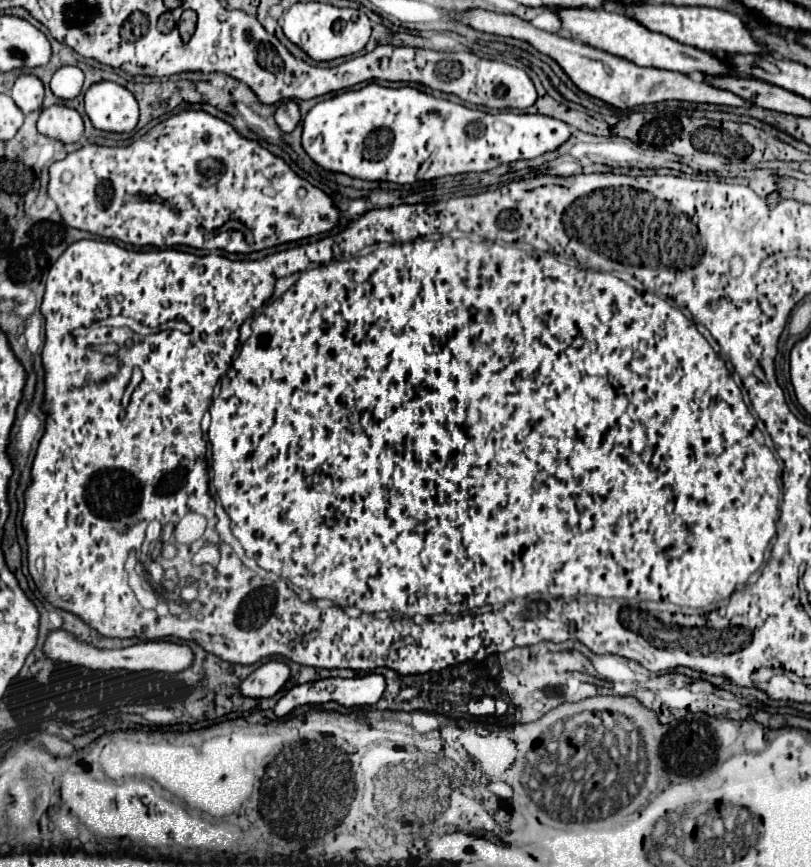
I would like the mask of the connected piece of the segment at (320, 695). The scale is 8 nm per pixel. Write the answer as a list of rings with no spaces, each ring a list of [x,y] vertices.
[[[368,674],[364,678],[326,678],[326,680],[316,680],[316,682],[308,682],[308,684],[300,684],[290,688],[274,706],[274,714],[278,718],[286,716],[290,710],[294,710],[296,706],[304,706],[304,704],[324,704],[324,702],[338,702],[346,708],[352,706],[372,706],[380,700],[382,692],[384,692],[386,684],[384,678],[380,674]]]

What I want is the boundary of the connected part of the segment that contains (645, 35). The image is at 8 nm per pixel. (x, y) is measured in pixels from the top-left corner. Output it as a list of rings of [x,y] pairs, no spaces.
[[[554,8],[556,18],[560,20],[560,28],[568,30],[572,38],[582,40],[598,50],[604,50],[608,54],[626,58],[638,66],[650,66],[650,68],[660,68],[660,70],[672,70],[672,72],[682,72],[682,74],[732,74],[724,62],[720,62],[716,56],[696,50],[692,46],[680,44],[664,34],[652,32],[644,26],[640,26],[636,20],[630,16],[618,12],[616,8]]]

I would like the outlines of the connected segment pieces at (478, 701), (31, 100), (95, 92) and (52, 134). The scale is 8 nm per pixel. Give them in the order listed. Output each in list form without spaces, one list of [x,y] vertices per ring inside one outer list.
[[[474,698],[468,702],[468,712],[472,716],[490,716],[494,714],[494,698]]]
[[[22,74],[10,90],[10,96],[24,114],[30,114],[42,106],[44,86],[34,74]]]
[[[98,82],[84,94],[86,114],[104,132],[132,132],[138,124],[138,102],[116,82]]]
[[[54,104],[42,110],[38,120],[38,132],[48,138],[60,140],[62,144],[72,144],[82,140],[84,122],[74,108],[68,108],[64,104]]]

